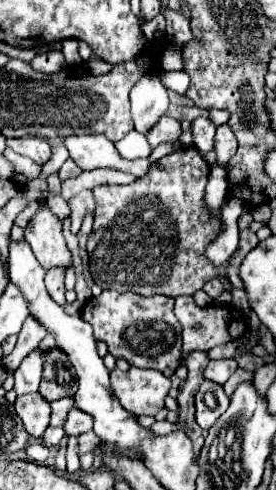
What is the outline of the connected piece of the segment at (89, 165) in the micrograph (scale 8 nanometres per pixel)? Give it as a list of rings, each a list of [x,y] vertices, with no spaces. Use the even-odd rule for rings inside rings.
[[[99,134],[67,136],[65,146],[81,170],[95,170],[95,168],[111,166],[111,168],[141,177],[148,172],[151,165],[147,158],[142,160],[119,158],[119,152],[113,146],[113,142],[107,136],[99,136]]]

